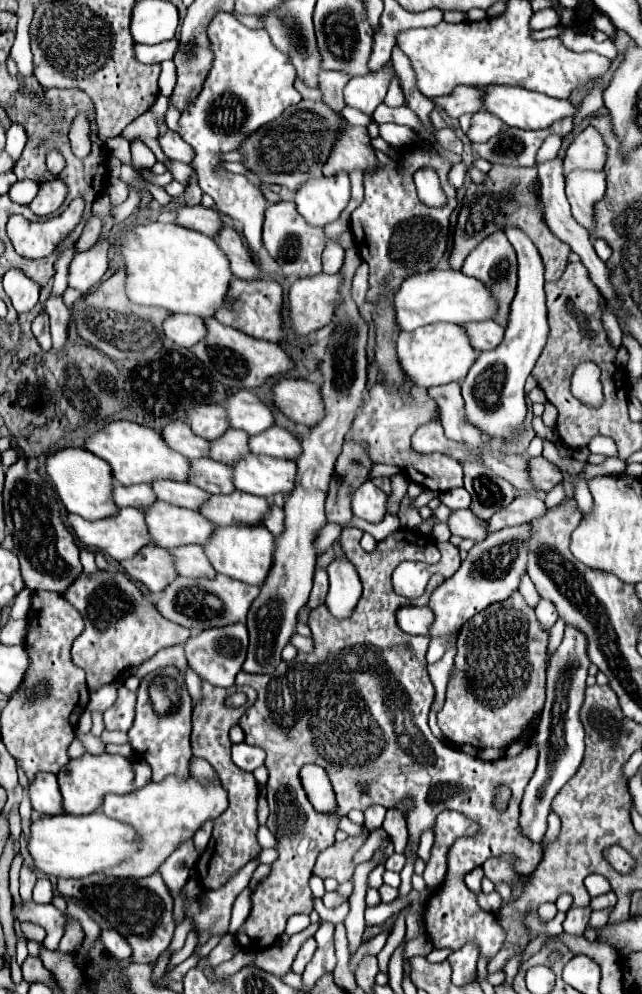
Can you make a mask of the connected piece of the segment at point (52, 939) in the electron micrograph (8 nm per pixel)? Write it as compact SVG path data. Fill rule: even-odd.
M28 902L22 904L20 908L12 908L12 914L20 920L20 922L34 922L40 924L46 932L48 932L48 950L56 950L60 946L60 938L64 934L64 916L52 906L52 904L36 904L36 902Z

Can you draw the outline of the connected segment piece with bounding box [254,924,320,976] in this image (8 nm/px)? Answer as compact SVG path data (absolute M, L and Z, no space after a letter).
M310 924L310 926L308 926L306 930L302 930L300 934L294 934L294 936L288 940L288 944L284 944L284 946L270 946L270 948L258 952L254 964L256 964L258 968L262 968L262 970L268 970L268 972L276 974L276 976L288 974L288 972L290 972L290 966L292 966L292 962L294 962L294 958L296 958L296 954L298 954L298 950L300 950L300 946L302 946L308 938L314 936L314 932L318 930L318 926L320 926L320 924Z

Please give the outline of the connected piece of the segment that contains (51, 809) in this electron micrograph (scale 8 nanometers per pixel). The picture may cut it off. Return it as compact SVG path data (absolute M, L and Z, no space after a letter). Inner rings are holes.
M36 774L36 778L28 782L28 794L30 794L32 808L40 814L56 816L64 812L56 774Z

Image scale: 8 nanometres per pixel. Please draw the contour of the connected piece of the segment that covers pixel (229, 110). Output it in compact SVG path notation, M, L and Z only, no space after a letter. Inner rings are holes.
M222 12L208 28L214 64L196 102L180 116L180 136L194 148L192 166L198 172L202 192L210 194L216 208L242 226L242 236L252 254L262 248L262 222L268 200L262 190L242 174L232 174L220 168L218 154L230 152L240 142L258 130L262 124L278 118L288 106L298 104L302 96L294 88L296 70L290 60L272 44L266 30L252 30L240 24L232 14Z

